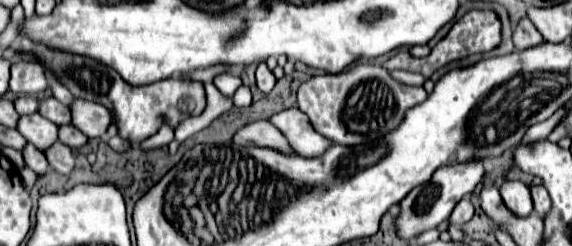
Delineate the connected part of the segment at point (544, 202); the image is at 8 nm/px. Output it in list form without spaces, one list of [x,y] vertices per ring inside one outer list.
[[[531,186],[531,196],[533,196],[533,204],[535,204],[535,212],[545,218],[551,210],[551,198],[547,194],[547,190],[543,186]]]

